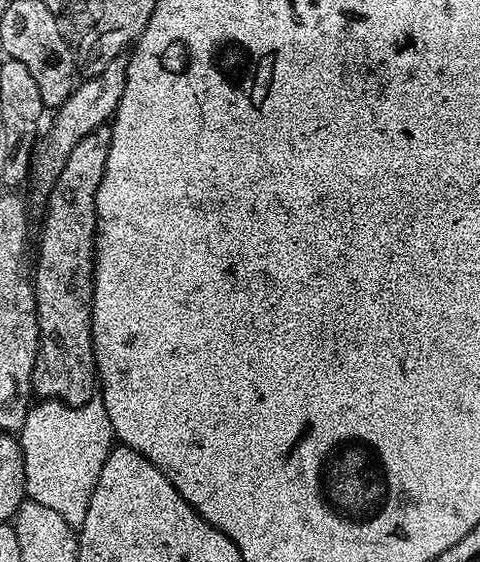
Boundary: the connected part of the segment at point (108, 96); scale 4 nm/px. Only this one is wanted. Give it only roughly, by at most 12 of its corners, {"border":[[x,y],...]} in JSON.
{"border":[[127,56],[83,78],[35,142],[28,183],[45,201],[80,137],[113,120]]}

